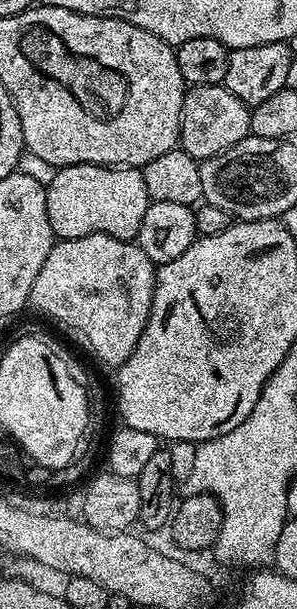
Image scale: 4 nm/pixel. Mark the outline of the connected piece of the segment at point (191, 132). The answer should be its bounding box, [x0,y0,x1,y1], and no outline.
[179,84,252,160]

